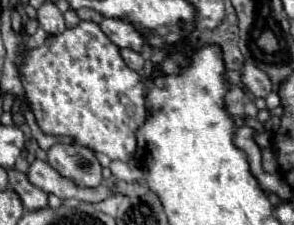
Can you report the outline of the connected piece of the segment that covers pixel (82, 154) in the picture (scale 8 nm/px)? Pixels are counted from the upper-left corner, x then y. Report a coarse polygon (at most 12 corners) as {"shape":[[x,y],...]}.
{"shape":[[55,143],[49,163],[77,187],[99,187],[101,163],[89,147]]}

